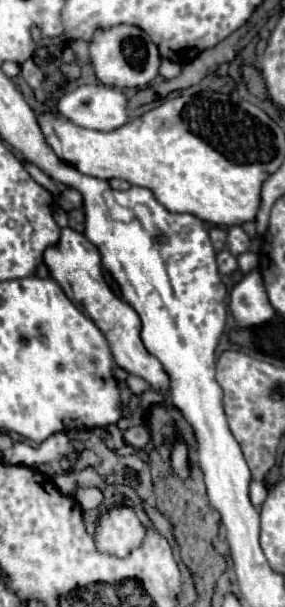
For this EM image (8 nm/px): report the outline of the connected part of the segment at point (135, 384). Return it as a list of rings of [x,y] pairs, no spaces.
[[[128,375],[126,385],[128,385],[128,389],[130,389],[132,393],[136,393],[136,395],[140,395],[140,393],[144,393],[144,391],[150,389],[150,387],[146,385],[146,381],[142,381],[142,379],[136,377],[136,375]]]

